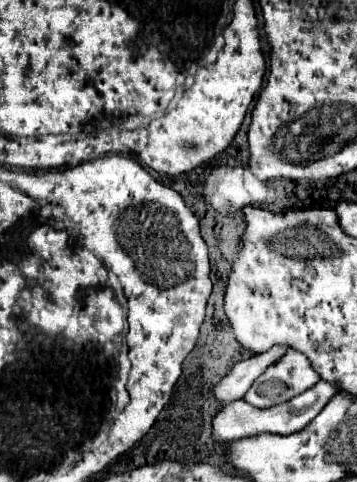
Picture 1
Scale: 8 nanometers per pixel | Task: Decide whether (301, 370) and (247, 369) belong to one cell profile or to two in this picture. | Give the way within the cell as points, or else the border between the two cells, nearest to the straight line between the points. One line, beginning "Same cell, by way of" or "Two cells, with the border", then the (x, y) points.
Two cells, with the border (244, 399), (246, 392), (256, 381), (256, 378), (268, 366), (279, 360), (287, 352), (287, 349)

